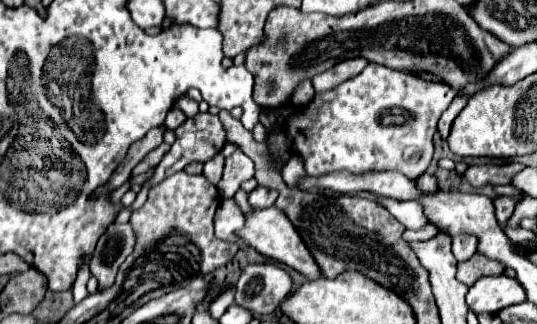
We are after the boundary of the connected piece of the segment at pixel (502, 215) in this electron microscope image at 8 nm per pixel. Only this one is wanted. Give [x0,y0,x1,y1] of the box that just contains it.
[495,197,515,225]

